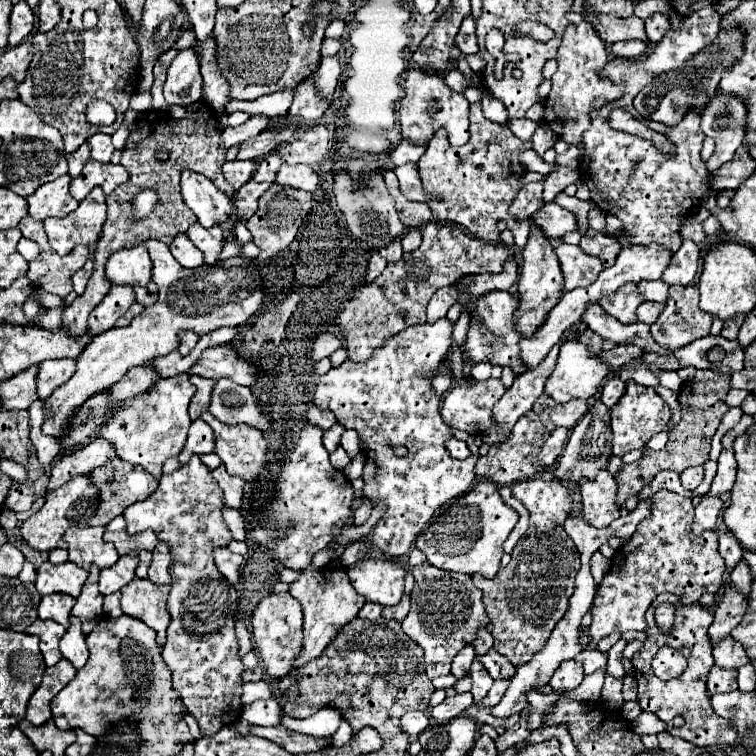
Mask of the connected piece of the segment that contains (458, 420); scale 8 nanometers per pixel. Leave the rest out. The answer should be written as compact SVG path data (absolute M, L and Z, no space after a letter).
M456 376L454 386L444 394L440 414L446 420L446 424L450 424L456 430L464 430L468 434L482 434L488 430L500 430L498 424L494 422L492 408L502 398L502 394L506 390L508 388L502 384L500 378L488 378L488 380L480 382L480 380L470 380L466 376Z

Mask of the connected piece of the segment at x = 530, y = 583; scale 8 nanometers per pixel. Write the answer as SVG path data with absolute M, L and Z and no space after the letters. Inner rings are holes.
M522 480L512 484L512 494L528 508L530 526L514 546L508 568L502 568L492 580L474 574L472 582L484 594L486 614L494 626L494 648L510 658L514 666L520 666L530 662L532 656L544 648L554 626L564 616L574 592L580 556L562 528L572 508L572 498L560 480Z

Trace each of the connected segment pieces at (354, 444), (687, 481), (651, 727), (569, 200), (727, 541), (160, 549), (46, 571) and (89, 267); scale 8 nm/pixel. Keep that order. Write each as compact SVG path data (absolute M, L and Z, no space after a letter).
M346 430L342 434L342 442L340 446L350 454L350 456L356 456L360 452L360 436L356 430Z
M704 466L688 468L686 472L680 474L680 480L682 480L682 486L684 486L686 490L696 490L698 484L704 480Z
M642 712L634 722L632 722L632 730L636 734L658 734L666 728L666 724L662 724L662 720L658 720L658 716L654 716L652 712Z
M560 192L556 198L554 198L556 204L568 208L570 212L576 214L578 218L578 230L584 234L588 230L588 210L590 210L590 204L584 202L584 200L578 200L576 196L566 196L564 192Z
M730 532L720 536L720 556L726 562L726 570L734 570L734 566L742 560L742 546L738 544L738 540L734 540L734 536L730 536Z
M160 542L152 554L154 554L154 558L152 558L152 564L148 570L148 580L152 580L154 584L170 584L168 566L172 564L172 556L170 556L168 546L164 542Z
M44 562L38 568L38 578L36 578L36 590L44 594L54 594L54 592L64 592L70 596L78 596L84 582L88 578L88 572L74 562L64 562L64 564L52 564Z
M88 260L74 276L72 276L72 282L74 282L74 290L76 294L82 294L84 288L86 288L86 282L88 278L92 276L92 270L94 270L94 260Z

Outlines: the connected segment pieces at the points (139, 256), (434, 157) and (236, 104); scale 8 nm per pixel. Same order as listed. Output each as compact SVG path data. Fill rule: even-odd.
M144 244L122 248L106 262L106 280L118 286L146 286L152 278L152 262Z
M478 104L470 106L470 140L464 146L450 146L446 140L446 132L436 132L426 146L422 160L418 160L420 180L424 192L430 196L428 206L432 210L432 218L436 222L450 222L466 228L472 236L496 242L498 228L496 222L504 220L514 234L516 246L524 248L528 238L528 222L514 222L508 216L508 206L520 190L520 176L524 168L520 168L520 150L530 148L530 142L520 142L506 124L490 122Z
M296 88L294 90L280 90L280 92L274 92L274 94L266 94L254 102L242 102L242 100L230 100L226 106L224 106L224 114L230 114L230 112L236 112L236 110L242 110L242 112L248 112L248 114L264 114L264 116L274 116L274 114L282 114L282 112L288 112L292 100L296 96Z

